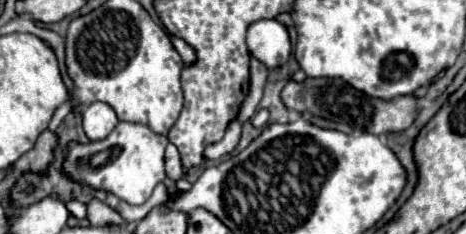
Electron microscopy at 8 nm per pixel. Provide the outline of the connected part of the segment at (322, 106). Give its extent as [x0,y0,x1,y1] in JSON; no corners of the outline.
[281,77,417,135]

